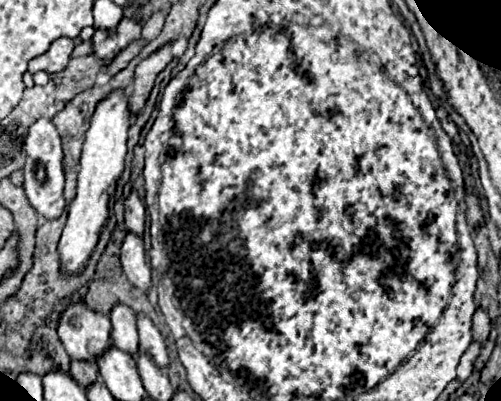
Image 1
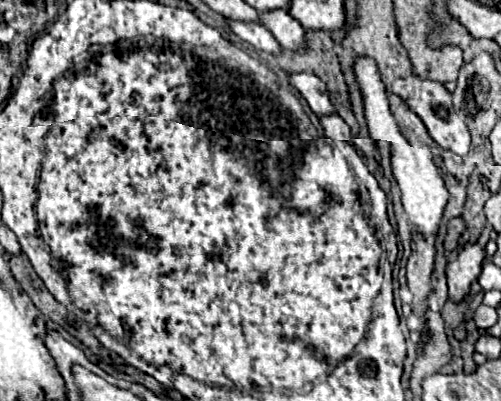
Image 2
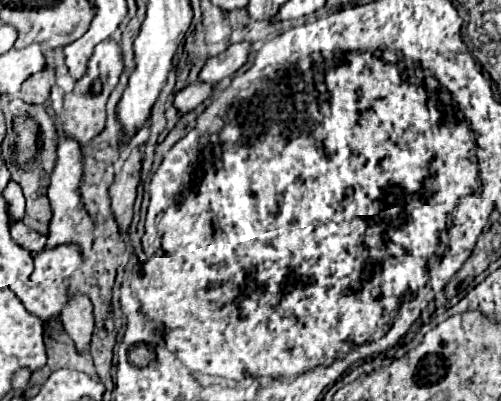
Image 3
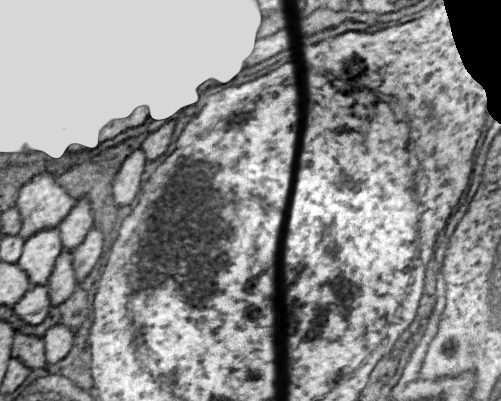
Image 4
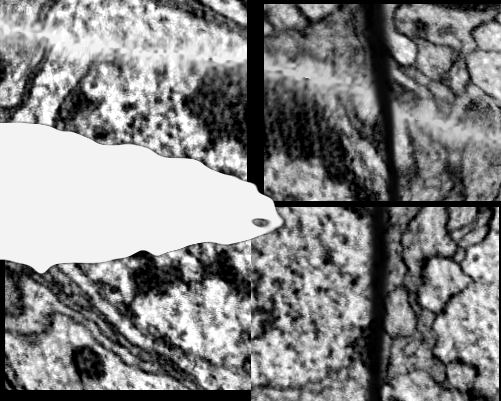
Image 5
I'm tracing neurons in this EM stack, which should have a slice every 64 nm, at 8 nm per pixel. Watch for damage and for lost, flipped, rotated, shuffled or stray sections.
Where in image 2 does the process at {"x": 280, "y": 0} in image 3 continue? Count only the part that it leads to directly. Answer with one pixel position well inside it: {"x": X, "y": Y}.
{"x": 284, "y": 29}

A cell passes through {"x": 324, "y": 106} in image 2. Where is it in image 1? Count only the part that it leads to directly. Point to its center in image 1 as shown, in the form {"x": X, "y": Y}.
{"x": 132, "y": 257}

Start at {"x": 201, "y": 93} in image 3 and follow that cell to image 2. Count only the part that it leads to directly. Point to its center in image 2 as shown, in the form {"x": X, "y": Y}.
{"x": 336, "y": 130}

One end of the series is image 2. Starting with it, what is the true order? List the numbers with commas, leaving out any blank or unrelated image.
2, 1, 4, 5, 3

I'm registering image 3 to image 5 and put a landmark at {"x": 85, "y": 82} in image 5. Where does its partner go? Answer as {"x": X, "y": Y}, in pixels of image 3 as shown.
{"x": 436, "y": 80}

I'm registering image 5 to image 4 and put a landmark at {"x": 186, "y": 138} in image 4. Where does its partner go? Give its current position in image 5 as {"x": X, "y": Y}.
{"x": 363, "y": 147}

